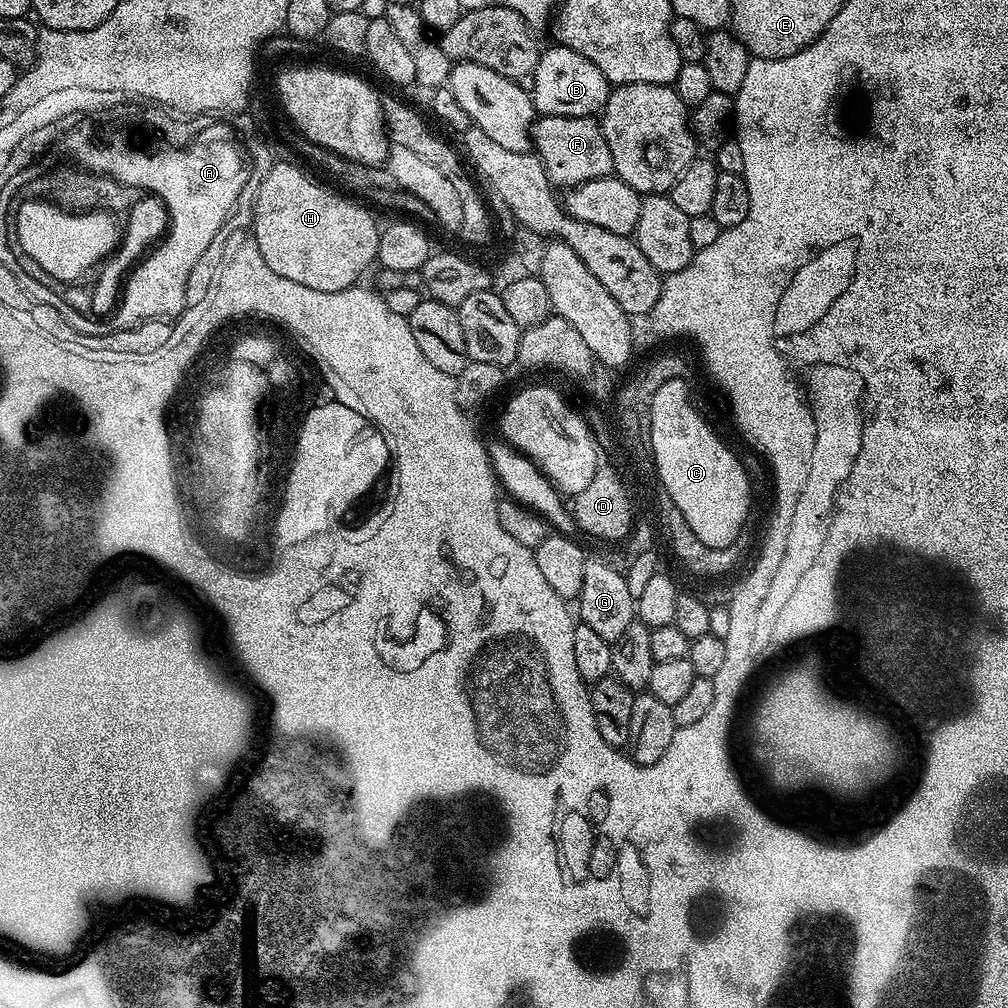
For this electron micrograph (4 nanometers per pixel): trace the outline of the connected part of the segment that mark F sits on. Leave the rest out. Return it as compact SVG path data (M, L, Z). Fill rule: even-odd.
M540 116L532 125L532 138L548 182L557 189L578 188L614 173L614 158L610 158L610 146L606 146L604 130L596 116Z

